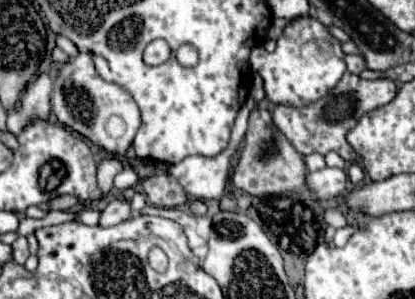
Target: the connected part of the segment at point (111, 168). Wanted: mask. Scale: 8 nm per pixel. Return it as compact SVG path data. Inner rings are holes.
M103 159L97 167L97 185L103 195L107 195L113 187L113 177L123 169L121 161L117 159Z

